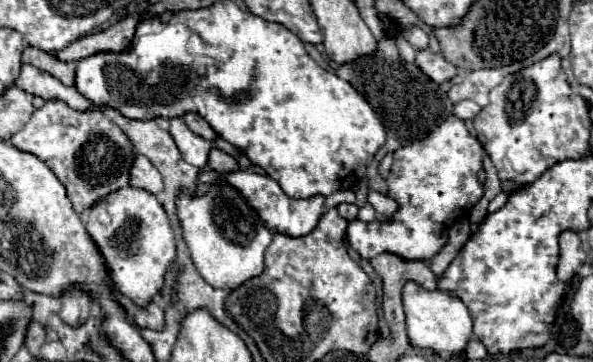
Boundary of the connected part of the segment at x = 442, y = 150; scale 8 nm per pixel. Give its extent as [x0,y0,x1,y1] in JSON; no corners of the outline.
[346,115,484,261]

